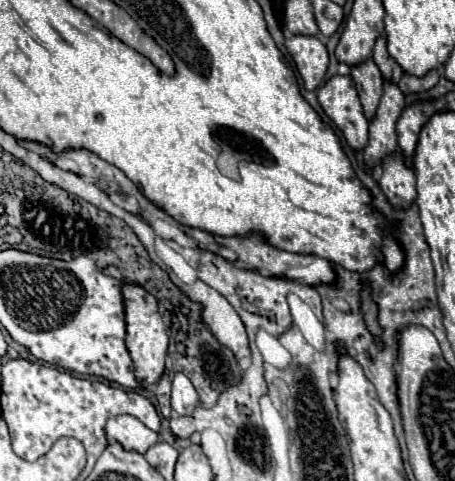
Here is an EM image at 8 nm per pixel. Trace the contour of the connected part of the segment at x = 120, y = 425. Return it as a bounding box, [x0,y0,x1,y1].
[106,414,158,454]

